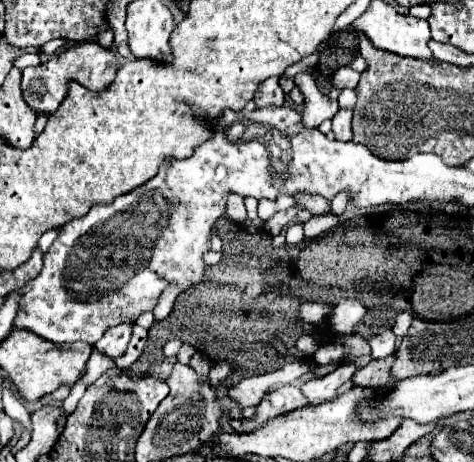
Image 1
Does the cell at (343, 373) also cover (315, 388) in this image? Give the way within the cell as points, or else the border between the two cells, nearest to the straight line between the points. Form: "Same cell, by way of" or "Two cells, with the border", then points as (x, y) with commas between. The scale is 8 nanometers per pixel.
Same cell, by way of (330, 381)

